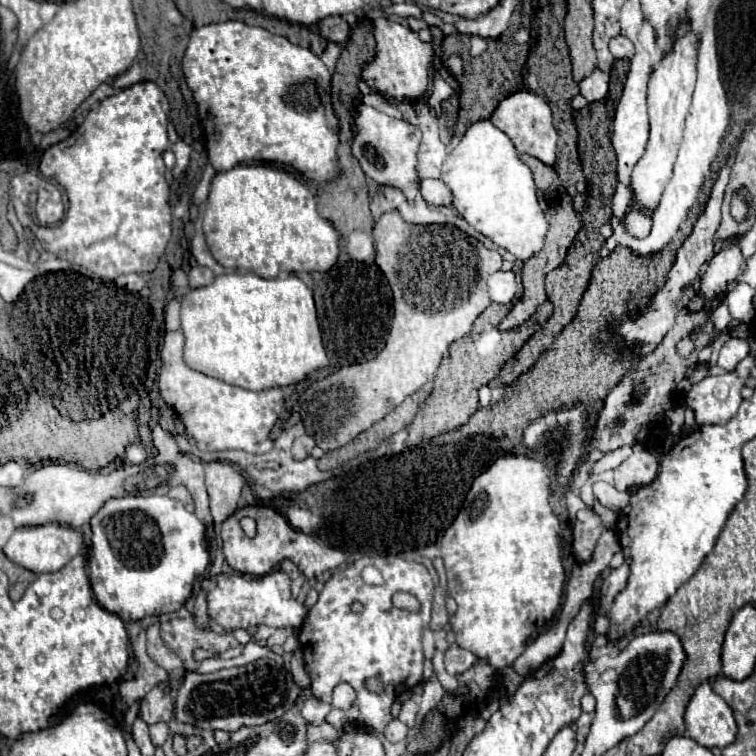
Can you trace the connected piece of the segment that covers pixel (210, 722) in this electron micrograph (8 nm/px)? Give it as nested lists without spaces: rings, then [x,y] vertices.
[[[262,658],[240,668],[218,670],[212,674],[196,674],[186,670],[184,684],[178,692],[176,714],[180,722],[190,722],[198,728],[220,728],[234,732],[240,726],[258,726],[280,718],[286,710],[290,710],[298,694],[300,690],[294,684],[292,674],[270,658]]]

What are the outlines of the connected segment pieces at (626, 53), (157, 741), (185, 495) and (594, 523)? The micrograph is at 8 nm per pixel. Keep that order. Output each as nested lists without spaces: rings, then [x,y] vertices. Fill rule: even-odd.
[[[616,36],[610,40],[610,52],[614,54],[614,58],[632,58],[634,44],[626,36]]]
[[[164,722],[148,726],[148,732],[150,732],[150,740],[152,740],[154,746],[162,746],[170,738],[170,728]]]
[[[174,486],[174,488],[170,488],[168,496],[174,498],[174,500],[180,500],[190,512],[194,510],[194,504],[192,504],[192,498],[190,498],[190,492],[188,492],[184,486]]]
[[[580,510],[576,514],[576,522],[574,522],[574,530],[572,530],[572,550],[578,562],[588,562],[592,558],[594,546],[602,534],[604,526],[602,526],[602,518],[594,512],[594,510]]]

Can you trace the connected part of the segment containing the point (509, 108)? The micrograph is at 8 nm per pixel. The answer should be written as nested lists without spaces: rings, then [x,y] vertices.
[[[522,90],[522,92],[514,92],[514,94],[506,96],[498,104],[498,108],[494,110],[494,114],[490,116],[490,122],[496,128],[500,128],[512,140],[516,152],[530,154],[530,156],[538,158],[540,162],[544,162],[548,166],[552,166],[556,162],[556,140],[558,140],[558,132],[556,132],[556,128],[552,124],[550,106],[538,94]]]

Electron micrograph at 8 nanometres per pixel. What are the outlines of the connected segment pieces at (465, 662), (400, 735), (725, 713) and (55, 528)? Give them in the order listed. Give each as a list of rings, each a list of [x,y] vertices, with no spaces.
[[[452,644],[444,654],[444,662],[446,662],[446,670],[450,674],[462,674],[478,662],[478,656],[472,654],[470,650],[460,648],[458,644]]]
[[[394,718],[386,728],[384,728],[384,736],[390,740],[390,742],[400,742],[404,740],[408,734],[408,726],[404,722],[400,722],[398,718]]]
[[[702,682],[688,708],[686,708],[686,714],[684,714],[684,722],[686,722],[686,730],[688,730],[688,736],[698,742],[700,746],[706,746],[706,748],[726,748],[728,744],[732,744],[736,740],[736,722],[734,722],[734,714],[730,710],[730,706],[726,706],[726,702],[714,694],[712,686],[708,682]]]
[[[44,524],[44,526],[32,526],[32,528],[18,528],[10,540],[6,542],[6,546],[2,548],[2,552],[18,566],[32,570],[36,574],[42,572],[58,572],[66,562],[70,562],[70,558],[74,558],[76,554],[82,552],[82,536],[70,528],[70,526],[62,526],[62,524]]]

